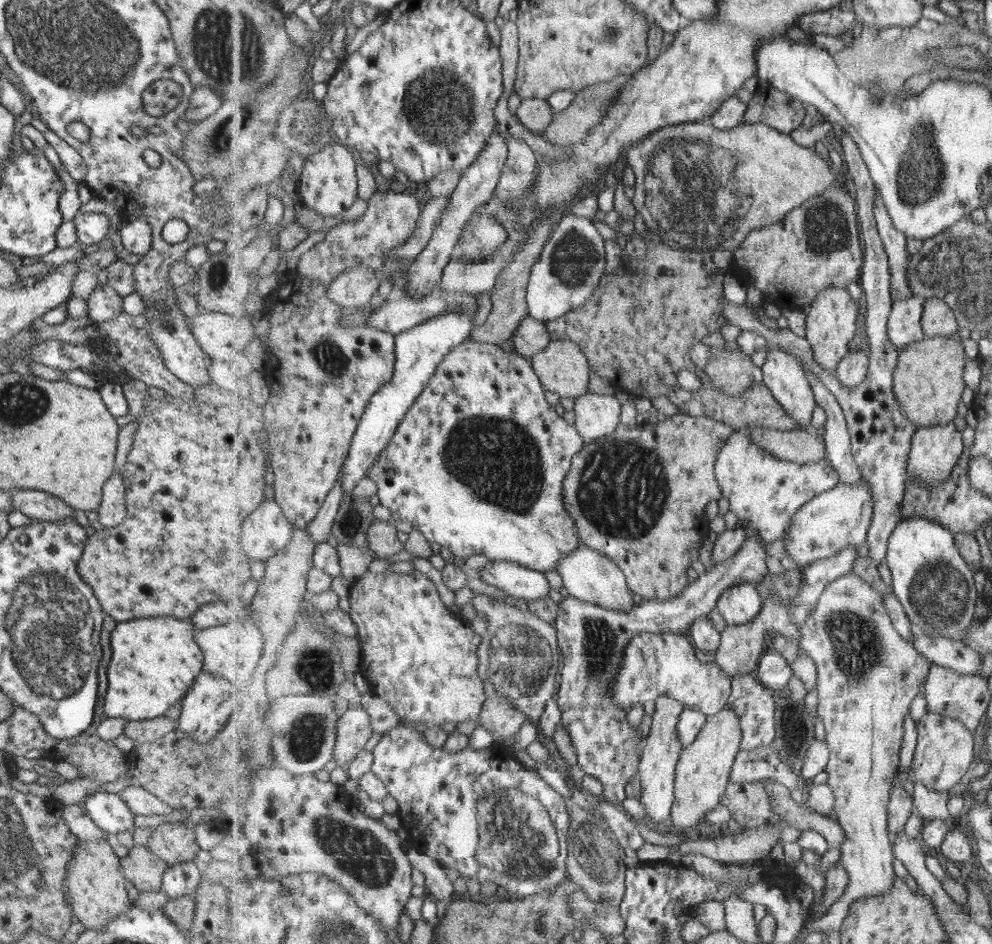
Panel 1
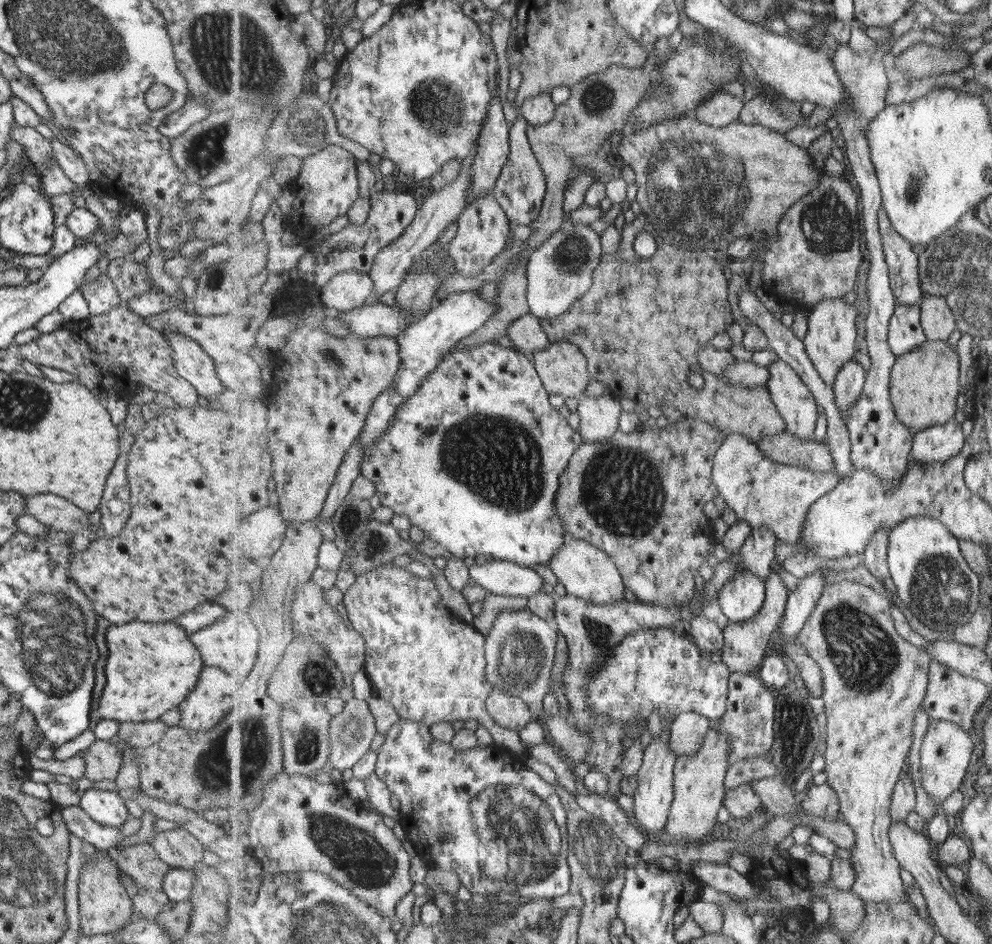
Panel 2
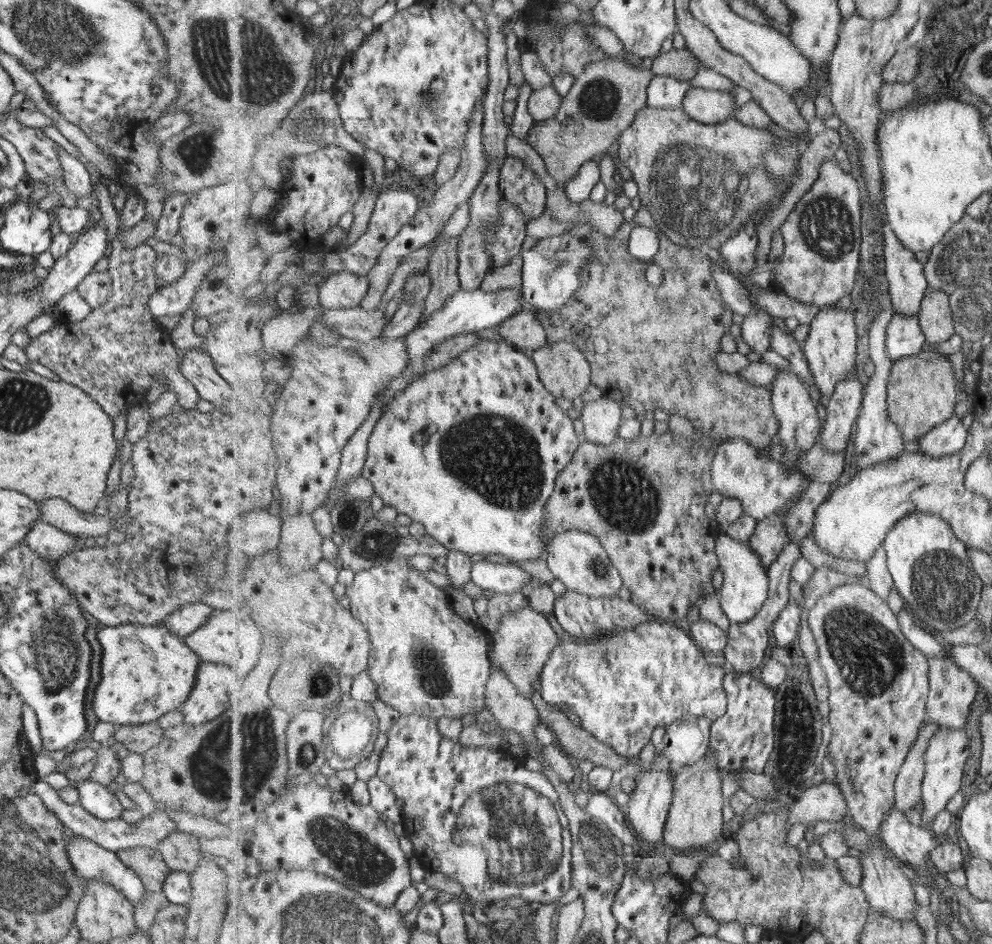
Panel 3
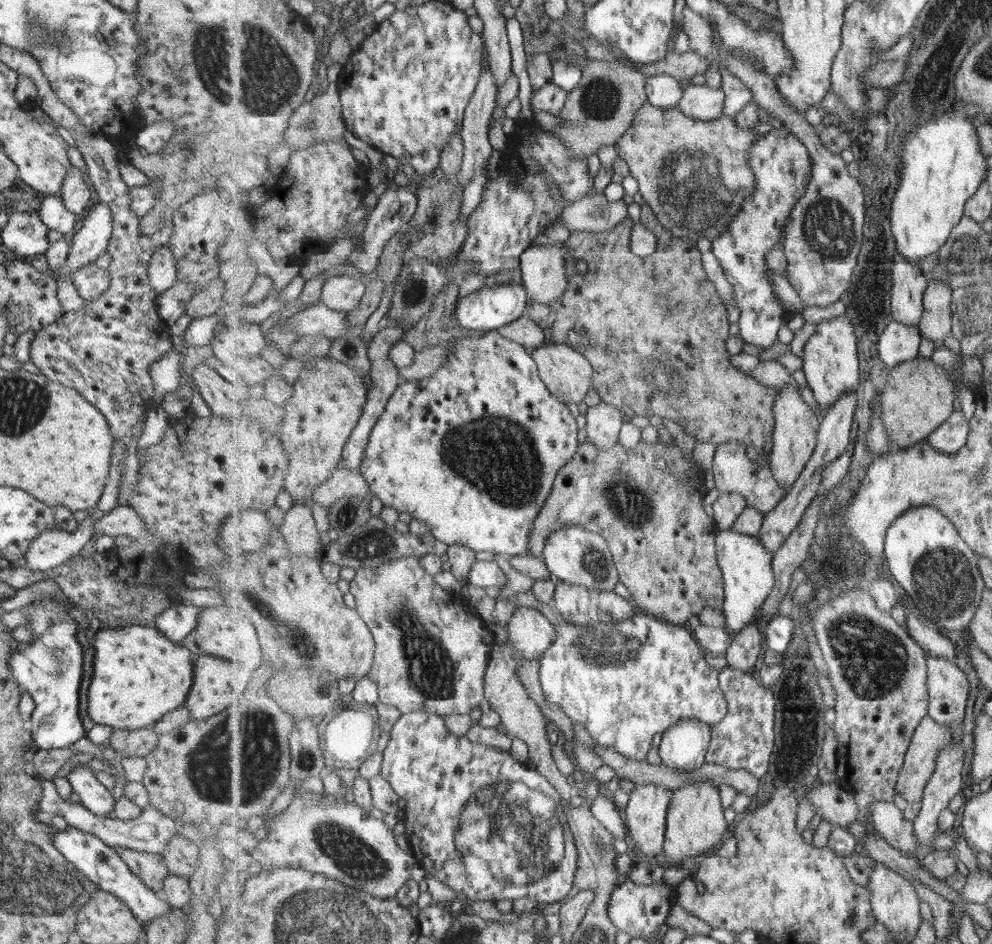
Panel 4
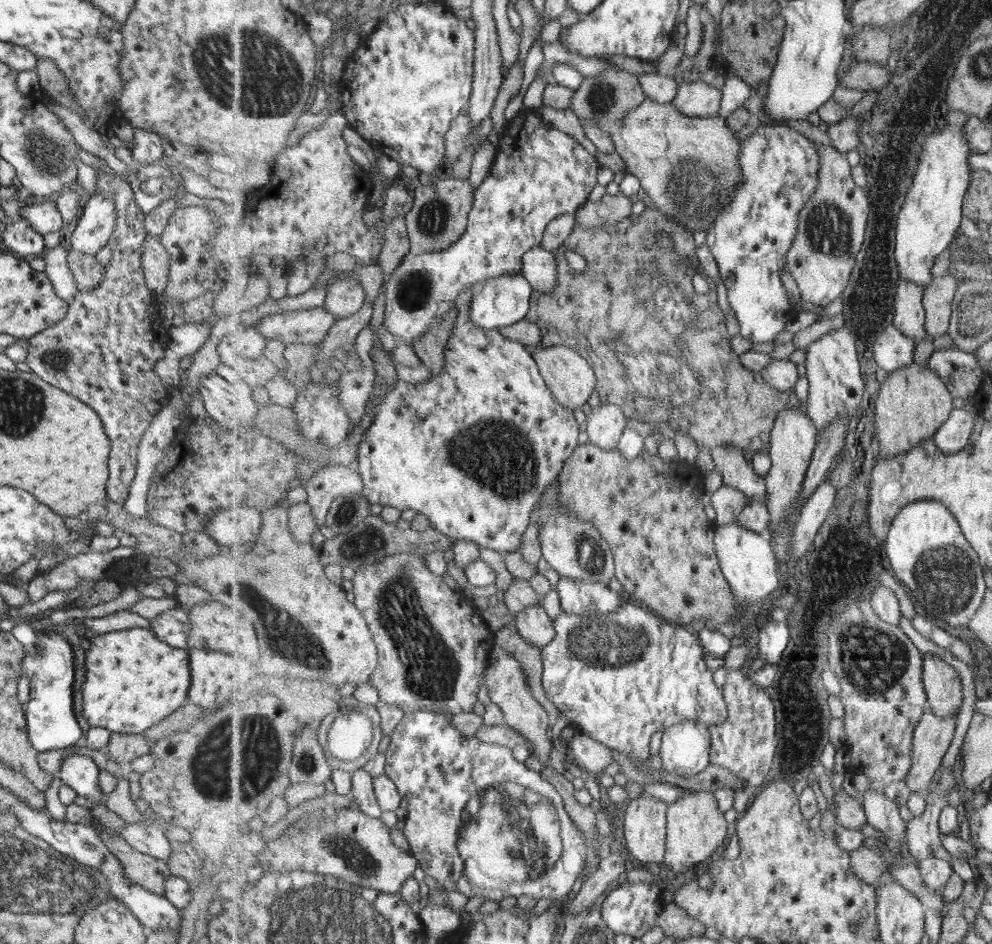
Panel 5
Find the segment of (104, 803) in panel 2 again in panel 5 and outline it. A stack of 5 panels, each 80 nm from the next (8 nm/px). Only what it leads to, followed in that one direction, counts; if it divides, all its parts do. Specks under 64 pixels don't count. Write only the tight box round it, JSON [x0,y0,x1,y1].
[58,751,106,806]

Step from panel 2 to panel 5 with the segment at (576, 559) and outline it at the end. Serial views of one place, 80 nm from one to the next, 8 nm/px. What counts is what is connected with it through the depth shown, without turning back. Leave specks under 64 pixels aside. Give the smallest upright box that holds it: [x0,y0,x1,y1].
[534,477,616,584]

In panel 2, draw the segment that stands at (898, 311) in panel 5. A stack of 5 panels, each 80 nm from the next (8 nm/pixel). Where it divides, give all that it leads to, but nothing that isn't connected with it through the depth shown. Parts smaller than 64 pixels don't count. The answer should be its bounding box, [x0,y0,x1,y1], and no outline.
[879,206,925,306]

